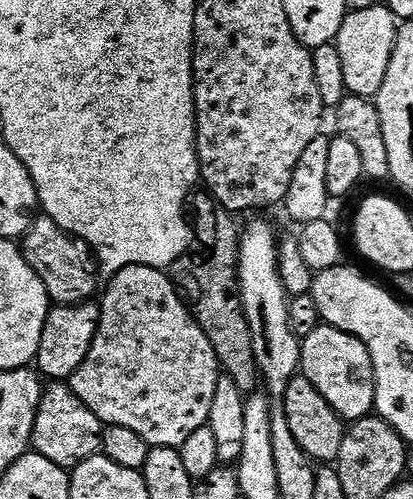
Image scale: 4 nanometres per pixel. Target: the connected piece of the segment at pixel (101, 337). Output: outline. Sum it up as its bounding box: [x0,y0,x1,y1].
[69,266,221,448]

